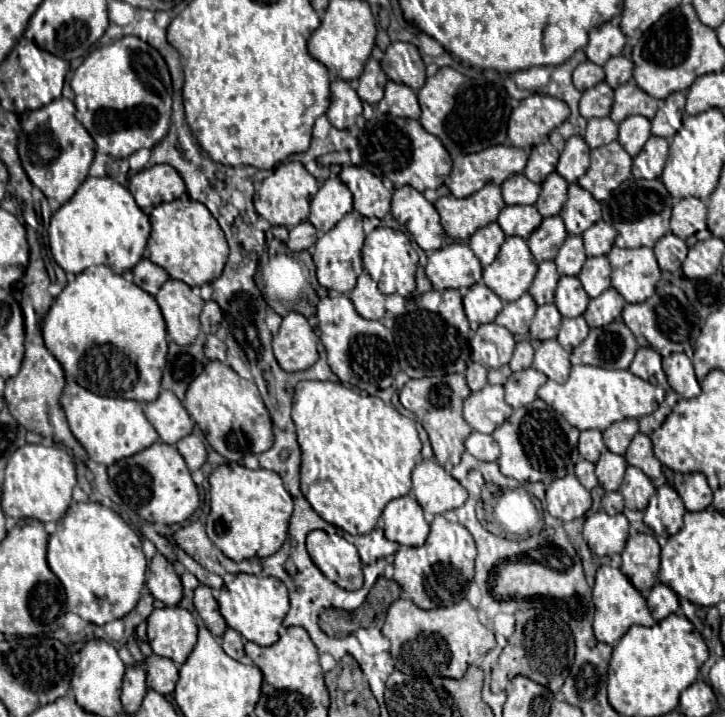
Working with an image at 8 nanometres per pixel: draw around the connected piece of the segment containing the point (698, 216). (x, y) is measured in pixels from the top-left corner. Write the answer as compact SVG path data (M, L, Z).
M683 198L673 206L671 232L679 238L687 238L707 228L707 206L699 198Z

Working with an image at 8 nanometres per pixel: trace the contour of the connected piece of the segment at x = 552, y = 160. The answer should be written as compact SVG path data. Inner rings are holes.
M549 140L541 142L541 144L537 144L537 146L531 148L531 154L529 154L529 160L527 160L527 166L525 166L523 174L531 182L541 184L551 172L555 172L557 158L559 158L557 148Z

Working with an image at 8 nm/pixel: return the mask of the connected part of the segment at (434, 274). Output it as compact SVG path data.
M453 242L429 256L425 274L435 290L445 288L469 288L481 282L481 262L469 250L469 246Z

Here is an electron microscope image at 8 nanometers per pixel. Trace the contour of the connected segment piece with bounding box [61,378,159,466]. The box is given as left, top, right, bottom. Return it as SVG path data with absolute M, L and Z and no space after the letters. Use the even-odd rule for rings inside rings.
M71 378L65 382L63 394L61 394L61 408L67 416L67 422L69 422L73 436L85 448L87 456L93 462L99 462L105 466L111 466L113 462L127 458L129 454L137 454L137 450L151 446L159 438L155 428L145 418L139 402L125 400L125 398L97 396L89 390L81 388Z

